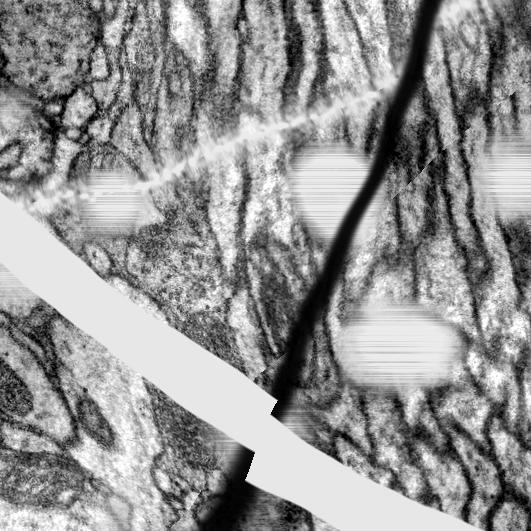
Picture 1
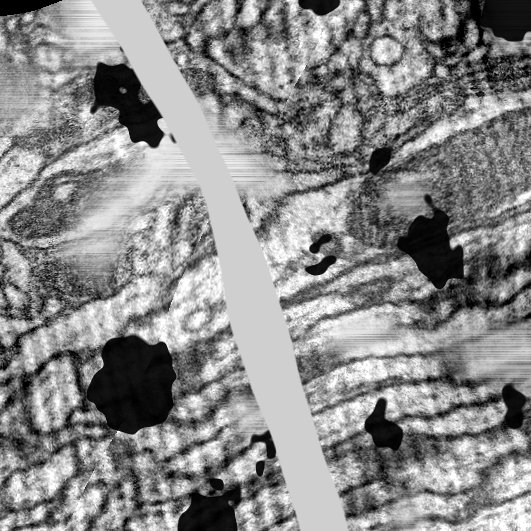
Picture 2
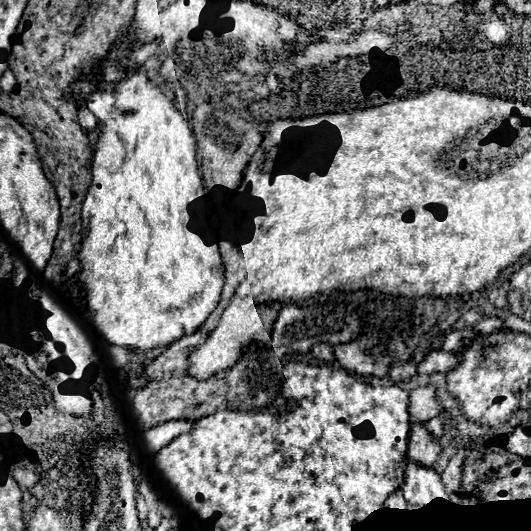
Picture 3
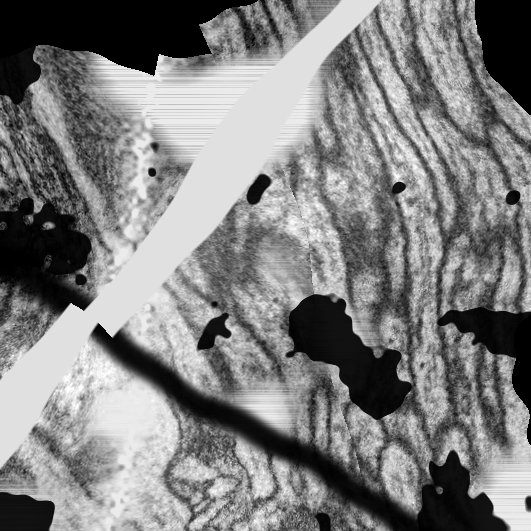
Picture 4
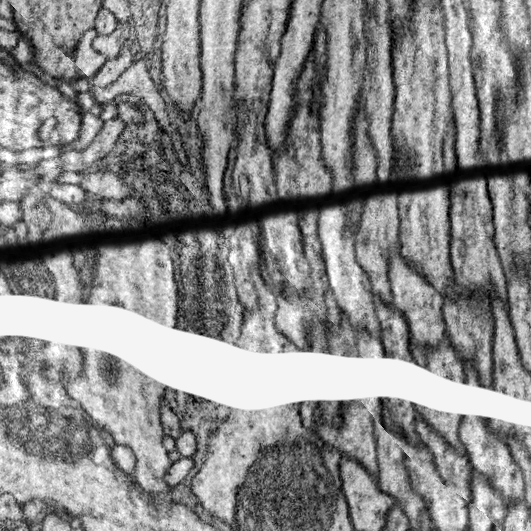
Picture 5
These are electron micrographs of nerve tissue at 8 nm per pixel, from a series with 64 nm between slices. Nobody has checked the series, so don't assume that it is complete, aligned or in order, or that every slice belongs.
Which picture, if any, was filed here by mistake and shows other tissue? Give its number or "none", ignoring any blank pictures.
3

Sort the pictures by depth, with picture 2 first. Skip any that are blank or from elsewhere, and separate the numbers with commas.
2, 4, 1, 5

